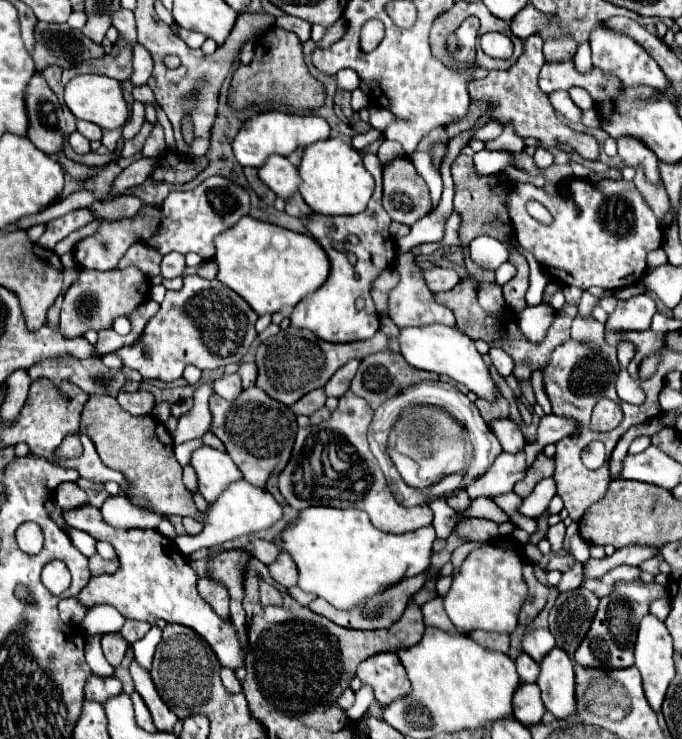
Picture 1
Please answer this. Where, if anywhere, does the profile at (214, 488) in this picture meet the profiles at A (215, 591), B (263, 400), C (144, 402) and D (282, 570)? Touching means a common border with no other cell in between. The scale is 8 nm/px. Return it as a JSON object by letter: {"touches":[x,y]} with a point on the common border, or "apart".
{"A":"apart","B":{"touches":[235,464]},"C":"apart","D":"apart"}

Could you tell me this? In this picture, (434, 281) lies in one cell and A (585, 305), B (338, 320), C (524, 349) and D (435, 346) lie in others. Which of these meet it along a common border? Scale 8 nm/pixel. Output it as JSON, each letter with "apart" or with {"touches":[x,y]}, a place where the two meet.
{"A":"apart","B":"apart","C":{"touches":[449,289]},"D":"apart"}

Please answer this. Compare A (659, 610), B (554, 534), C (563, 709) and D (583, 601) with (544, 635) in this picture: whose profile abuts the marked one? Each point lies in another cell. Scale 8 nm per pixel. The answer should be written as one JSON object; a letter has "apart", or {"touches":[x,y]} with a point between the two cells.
{"A":"apart","B":"apart","C":{"touches":[546,654]},"D":{"touches":[552,635]}}

